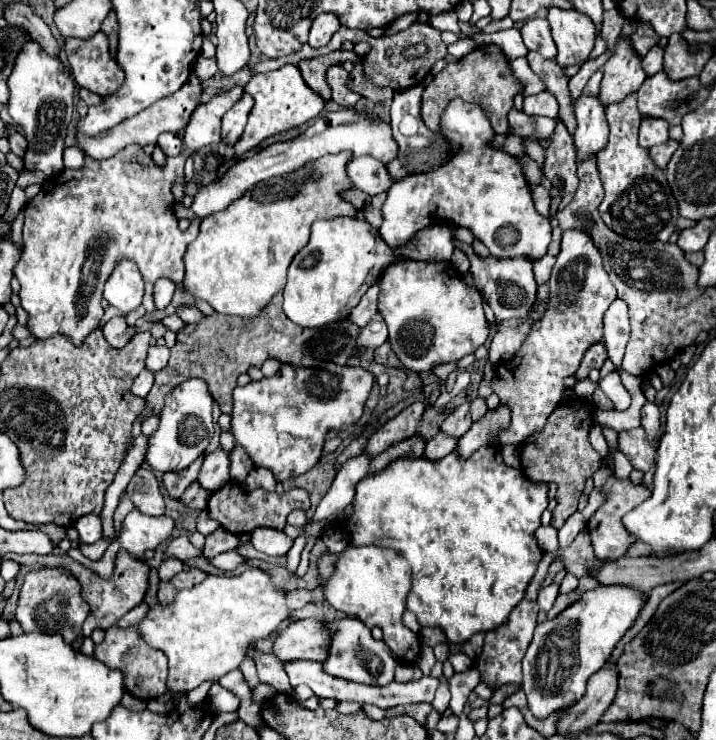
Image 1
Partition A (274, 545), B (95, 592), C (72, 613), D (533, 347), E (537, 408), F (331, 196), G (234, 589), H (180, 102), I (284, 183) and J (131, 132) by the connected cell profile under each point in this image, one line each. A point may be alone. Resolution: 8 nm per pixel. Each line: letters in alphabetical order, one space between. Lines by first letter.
A
B
C
D E
F I
G
H J

